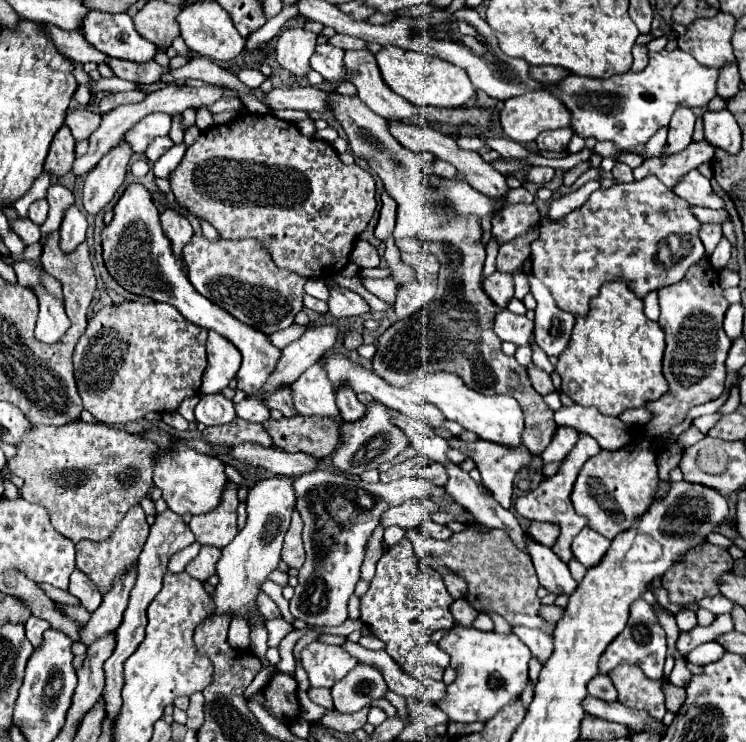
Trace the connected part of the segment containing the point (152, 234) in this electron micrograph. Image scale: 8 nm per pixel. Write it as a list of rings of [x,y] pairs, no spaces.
[[[130,184],[122,198],[114,206],[114,218],[102,228],[102,258],[108,274],[128,292],[138,296],[148,296],[154,302],[168,302],[180,310],[180,314],[196,326],[214,330],[228,338],[242,354],[242,366],[236,374],[238,388],[246,394],[256,394],[268,380],[280,358],[280,350],[270,344],[268,336],[236,320],[232,314],[224,312],[220,306],[212,304],[190,284],[184,264],[172,256],[172,244],[164,236],[158,220],[158,210],[152,204],[150,192],[142,184]]]

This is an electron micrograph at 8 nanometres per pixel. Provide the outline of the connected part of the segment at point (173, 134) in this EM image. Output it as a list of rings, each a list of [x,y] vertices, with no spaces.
[[[181,114],[172,117],[172,126],[169,132],[169,137],[174,144],[182,143],[184,140],[184,131],[181,124]]]

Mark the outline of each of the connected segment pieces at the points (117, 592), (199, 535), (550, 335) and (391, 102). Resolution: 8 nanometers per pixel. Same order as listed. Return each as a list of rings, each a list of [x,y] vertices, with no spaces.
[[[132,564],[132,568],[124,576],[120,576],[120,580],[116,580],[116,584],[112,584],[112,588],[104,594],[100,608],[92,614],[92,618],[88,620],[88,624],[80,634],[84,644],[92,644],[100,636],[114,632],[120,626],[134,582],[136,582],[136,564]]]
[[[228,482],[222,502],[216,510],[200,516],[192,516],[192,532],[196,536],[196,542],[224,548],[234,540],[238,534],[236,530],[236,508],[238,508],[238,498],[236,498],[236,484]]]
[[[528,276],[530,292],[536,298],[536,324],[534,324],[534,338],[536,344],[546,352],[546,356],[560,356],[564,352],[572,328],[574,328],[574,316],[560,310],[550,294],[550,290],[536,280],[534,276]]]
[[[368,48],[348,50],[344,54],[344,68],[348,68],[348,82],[358,88],[360,100],[364,100],[364,104],[368,104],[378,116],[402,122],[416,122],[420,118],[420,108],[412,108],[412,104],[396,96],[384,84],[374,54]]]

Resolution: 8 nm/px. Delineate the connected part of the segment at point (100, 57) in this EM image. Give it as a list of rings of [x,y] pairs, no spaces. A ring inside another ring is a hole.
[[[46,24],[44,30],[48,32],[48,36],[56,44],[56,48],[74,62],[100,64],[100,62],[106,62],[106,58],[108,58],[108,56],[104,56],[104,52],[96,52],[96,48],[92,48],[92,44],[88,44],[88,40],[84,40],[82,32],[76,32],[76,30],[66,32],[66,30],[60,30],[52,24]]]

